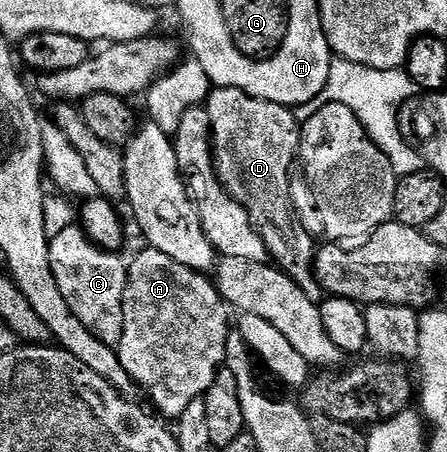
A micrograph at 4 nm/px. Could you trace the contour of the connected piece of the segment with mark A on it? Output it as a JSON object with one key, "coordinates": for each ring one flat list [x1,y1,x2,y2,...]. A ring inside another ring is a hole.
{"coordinates":[[150,247,130,258,127,267,127,282,123,296,125,327,117,346,121,367,134,379,140,390,159,408,163,419,178,419,189,403,202,398,215,382,215,374,227,360,227,313,229,306,214,284,207,282,202,273,193,271,177,259,169,259,161,251]]}

